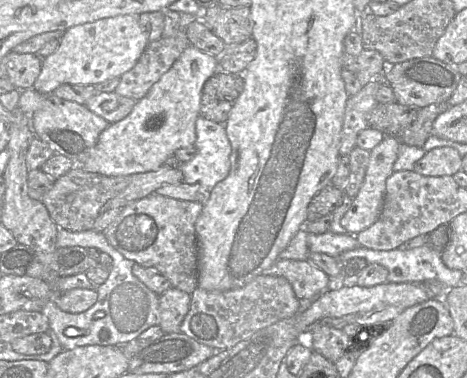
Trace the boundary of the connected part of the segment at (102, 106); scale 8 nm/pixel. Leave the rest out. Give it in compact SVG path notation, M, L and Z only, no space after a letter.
M103 92L94 95L86 106L111 124L129 115L136 102L136 100L121 96L116 92Z

